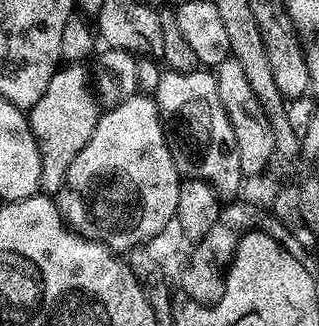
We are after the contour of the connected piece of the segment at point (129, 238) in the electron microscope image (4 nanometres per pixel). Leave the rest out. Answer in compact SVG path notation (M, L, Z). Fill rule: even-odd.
M137 95L119 99L107 112L105 109L99 115L96 130L92 130L92 138L88 138L88 146L72 158L72 166L68 166L62 188L56 194L58 213L65 220L66 227L87 240L105 244L115 254L127 254L141 244L149 245L171 227L178 214L180 177L166 145L158 104L153 95Z

